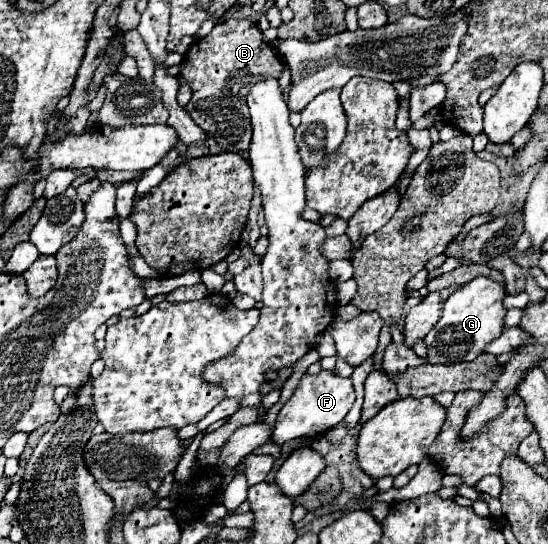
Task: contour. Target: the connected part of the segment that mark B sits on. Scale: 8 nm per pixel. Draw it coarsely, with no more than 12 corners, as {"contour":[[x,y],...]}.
{"contour":[[245,17],[195,39],[187,113],[223,151],[251,145],[251,85],[291,71]]}

